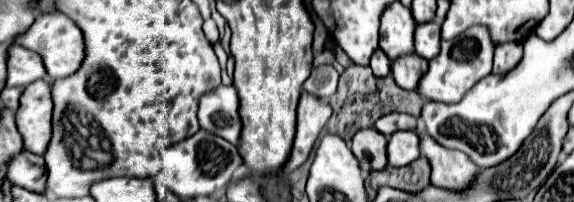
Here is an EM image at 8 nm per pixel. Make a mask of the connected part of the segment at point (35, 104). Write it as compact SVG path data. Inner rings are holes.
M46 79L34 81L20 95L20 107L16 111L16 127L22 137L22 145L26 151L42 155L44 145L48 145L48 137L52 135L52 99L50 99L50 83Z

